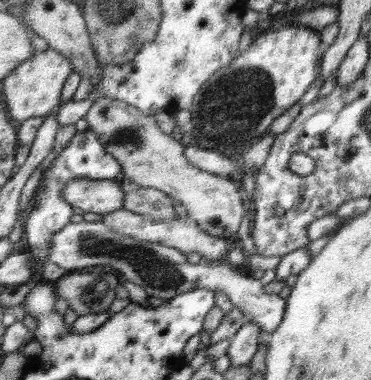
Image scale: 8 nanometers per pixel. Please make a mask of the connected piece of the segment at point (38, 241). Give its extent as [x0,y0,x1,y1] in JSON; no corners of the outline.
[26,129,122,273]

